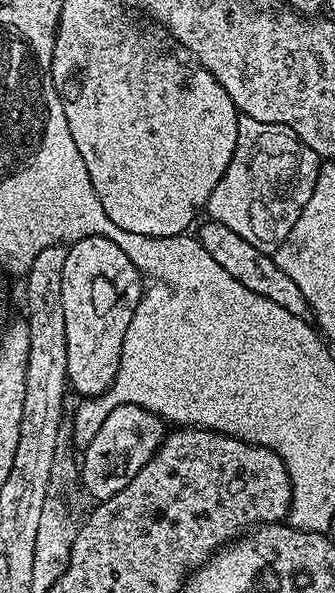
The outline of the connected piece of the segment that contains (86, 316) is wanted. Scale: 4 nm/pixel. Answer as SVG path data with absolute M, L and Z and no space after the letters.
M89 237L73 242L67 248L64 259L64 287L62 297L66 300L64 307L64 323L68 339L68 375L69 388L82 393L83 398L98 397L116 379L116 371L120 367L120 351L124 347L124 331L128 331L128 323L132 323L132 315L144 295L144 278L140 270L134 266L132 259L112 243L112 239Z

